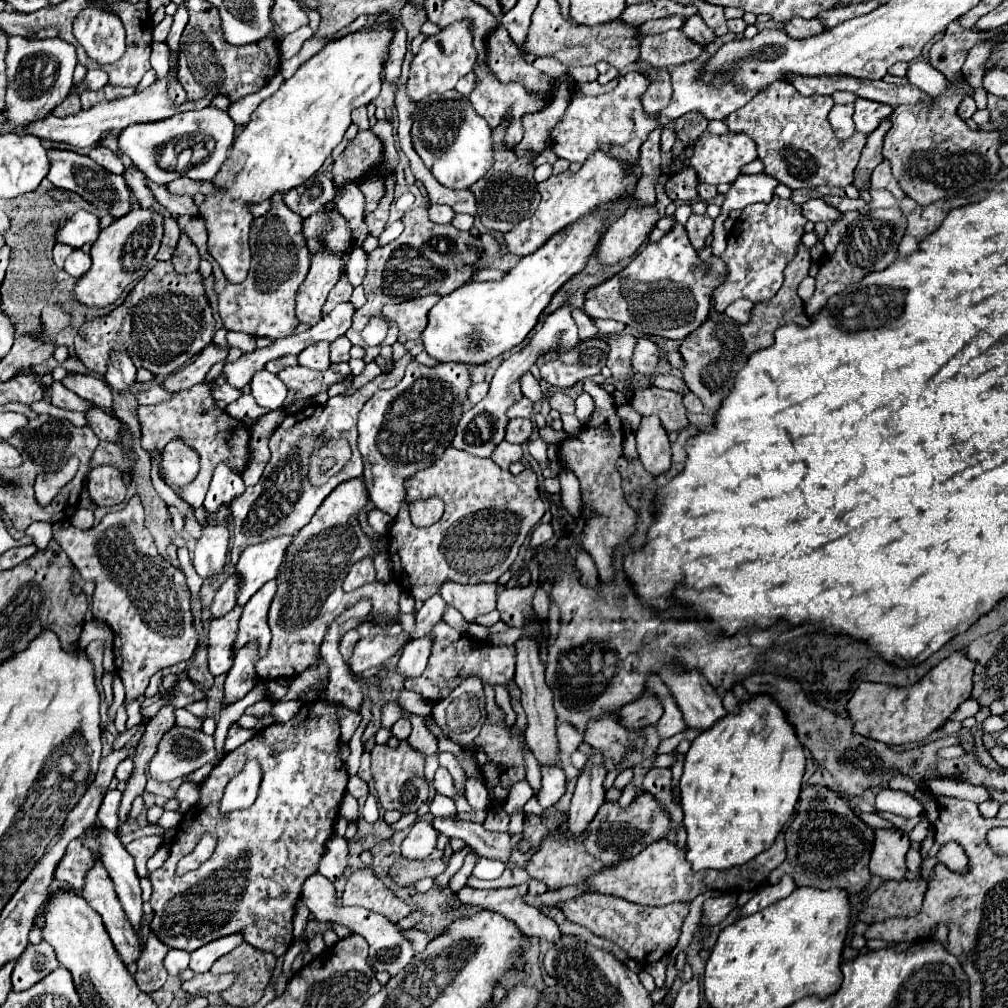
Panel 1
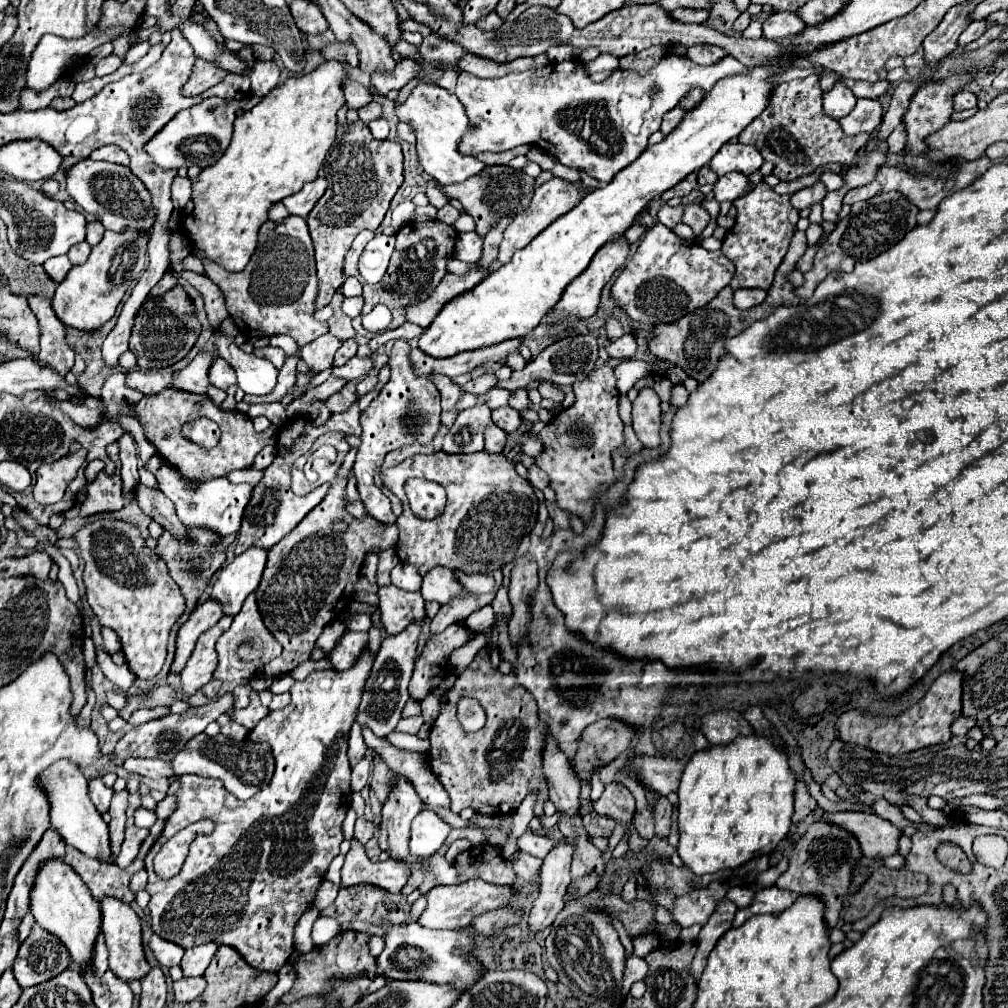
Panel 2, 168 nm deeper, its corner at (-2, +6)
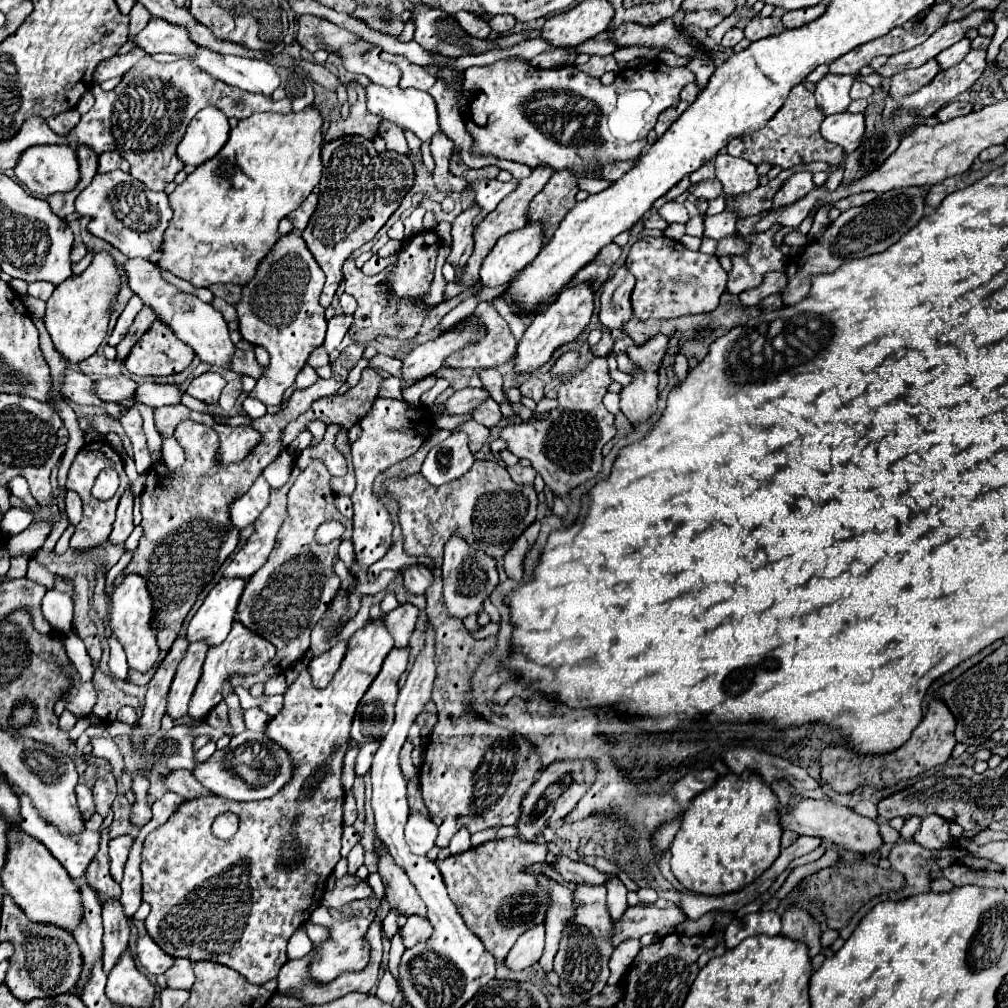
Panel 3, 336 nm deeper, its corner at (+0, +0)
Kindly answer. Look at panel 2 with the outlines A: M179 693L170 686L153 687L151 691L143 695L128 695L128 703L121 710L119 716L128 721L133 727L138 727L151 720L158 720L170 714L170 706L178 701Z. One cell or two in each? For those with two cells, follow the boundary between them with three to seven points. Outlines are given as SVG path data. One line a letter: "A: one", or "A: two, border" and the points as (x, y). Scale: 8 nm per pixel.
A: two, border (169, 706), (158, 705), (140, 708), (128, 720)

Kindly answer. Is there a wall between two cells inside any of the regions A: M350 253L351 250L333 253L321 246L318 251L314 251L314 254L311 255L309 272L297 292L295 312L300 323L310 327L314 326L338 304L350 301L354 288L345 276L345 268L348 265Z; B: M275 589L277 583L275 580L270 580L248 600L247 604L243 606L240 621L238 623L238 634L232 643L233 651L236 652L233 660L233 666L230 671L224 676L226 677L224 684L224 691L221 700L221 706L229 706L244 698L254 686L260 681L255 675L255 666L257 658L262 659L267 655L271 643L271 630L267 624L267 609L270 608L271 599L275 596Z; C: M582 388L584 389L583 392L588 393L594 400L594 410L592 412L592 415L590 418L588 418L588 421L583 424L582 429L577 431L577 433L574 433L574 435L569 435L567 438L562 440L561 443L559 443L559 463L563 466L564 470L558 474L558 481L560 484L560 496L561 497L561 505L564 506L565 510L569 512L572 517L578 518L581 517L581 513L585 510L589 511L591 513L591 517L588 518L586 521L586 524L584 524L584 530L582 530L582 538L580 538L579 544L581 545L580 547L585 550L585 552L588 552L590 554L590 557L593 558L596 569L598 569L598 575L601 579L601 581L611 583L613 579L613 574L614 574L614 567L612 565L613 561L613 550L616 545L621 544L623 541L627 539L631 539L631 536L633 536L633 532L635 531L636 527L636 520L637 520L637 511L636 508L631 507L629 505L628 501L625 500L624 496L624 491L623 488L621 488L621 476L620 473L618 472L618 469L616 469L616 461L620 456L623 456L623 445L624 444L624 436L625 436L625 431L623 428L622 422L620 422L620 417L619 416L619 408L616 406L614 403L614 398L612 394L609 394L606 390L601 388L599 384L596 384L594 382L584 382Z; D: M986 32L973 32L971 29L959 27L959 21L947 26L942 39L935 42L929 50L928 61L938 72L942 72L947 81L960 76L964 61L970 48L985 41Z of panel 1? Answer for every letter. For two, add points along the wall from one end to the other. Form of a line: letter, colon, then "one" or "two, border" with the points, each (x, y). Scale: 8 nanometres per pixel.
A: two, border (344, 275), (328, 292), (322, 306), (323, 315)
B: two, border (236, 652), (253, 642), (255, 644), (256, 658)
C: two, border (564, 469), (568, 469), (579, 484), (579, 510), (581, 512)
D: one

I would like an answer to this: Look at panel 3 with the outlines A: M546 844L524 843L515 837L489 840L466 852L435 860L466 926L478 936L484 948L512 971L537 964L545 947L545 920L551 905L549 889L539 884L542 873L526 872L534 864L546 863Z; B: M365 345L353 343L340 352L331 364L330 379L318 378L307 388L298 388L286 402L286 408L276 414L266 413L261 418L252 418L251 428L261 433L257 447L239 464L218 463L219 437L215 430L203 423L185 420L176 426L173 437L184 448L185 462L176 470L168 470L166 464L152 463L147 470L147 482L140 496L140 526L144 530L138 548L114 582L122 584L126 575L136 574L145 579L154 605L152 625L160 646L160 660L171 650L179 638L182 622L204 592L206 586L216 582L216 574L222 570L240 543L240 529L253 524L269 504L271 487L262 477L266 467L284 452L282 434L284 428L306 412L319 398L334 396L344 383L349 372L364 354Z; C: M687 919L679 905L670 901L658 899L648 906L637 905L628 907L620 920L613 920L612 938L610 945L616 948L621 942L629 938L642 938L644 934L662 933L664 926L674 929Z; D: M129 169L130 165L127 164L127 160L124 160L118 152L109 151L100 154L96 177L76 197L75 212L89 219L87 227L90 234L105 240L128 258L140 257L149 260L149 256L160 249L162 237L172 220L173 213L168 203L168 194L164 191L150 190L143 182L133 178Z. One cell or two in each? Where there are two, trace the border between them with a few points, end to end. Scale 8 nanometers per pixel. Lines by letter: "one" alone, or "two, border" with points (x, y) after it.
A: two, border (544, 925), (539, 923), (529, 927), (513, 943), (505, 955), (504, 961)
B: two, border (260, 474), (248, 489), (229, 505), (230, 521), (239, 529)
C: one
D: two, border (97, 173), (104, 173), (114, 169), (121, 169), (128, 173)

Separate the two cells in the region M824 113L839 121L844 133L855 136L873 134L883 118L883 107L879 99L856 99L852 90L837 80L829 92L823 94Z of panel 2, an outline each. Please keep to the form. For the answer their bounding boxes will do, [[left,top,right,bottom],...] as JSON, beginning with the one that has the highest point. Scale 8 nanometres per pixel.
[[823,79,857,121],[839,98,883,136]]

